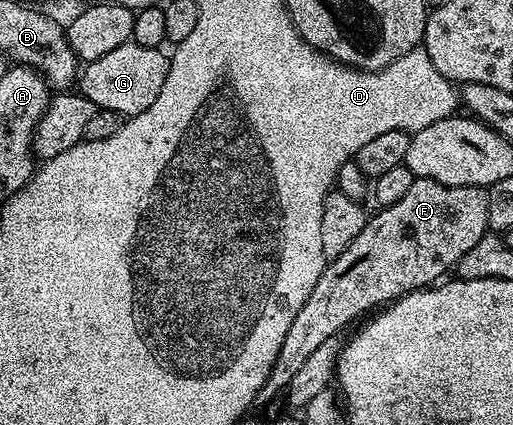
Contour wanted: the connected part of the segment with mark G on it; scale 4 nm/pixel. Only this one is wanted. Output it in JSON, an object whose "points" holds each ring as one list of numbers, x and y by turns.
{"points":[[134,41,112,49,105,57,97,57,97,61,82,68,77,79,78,94,93,101,97,109,115,111,124,117,140,115,157,101,157,93,161,93,161,85,165,85,169,59,163,53,158,47,137,45]]}

